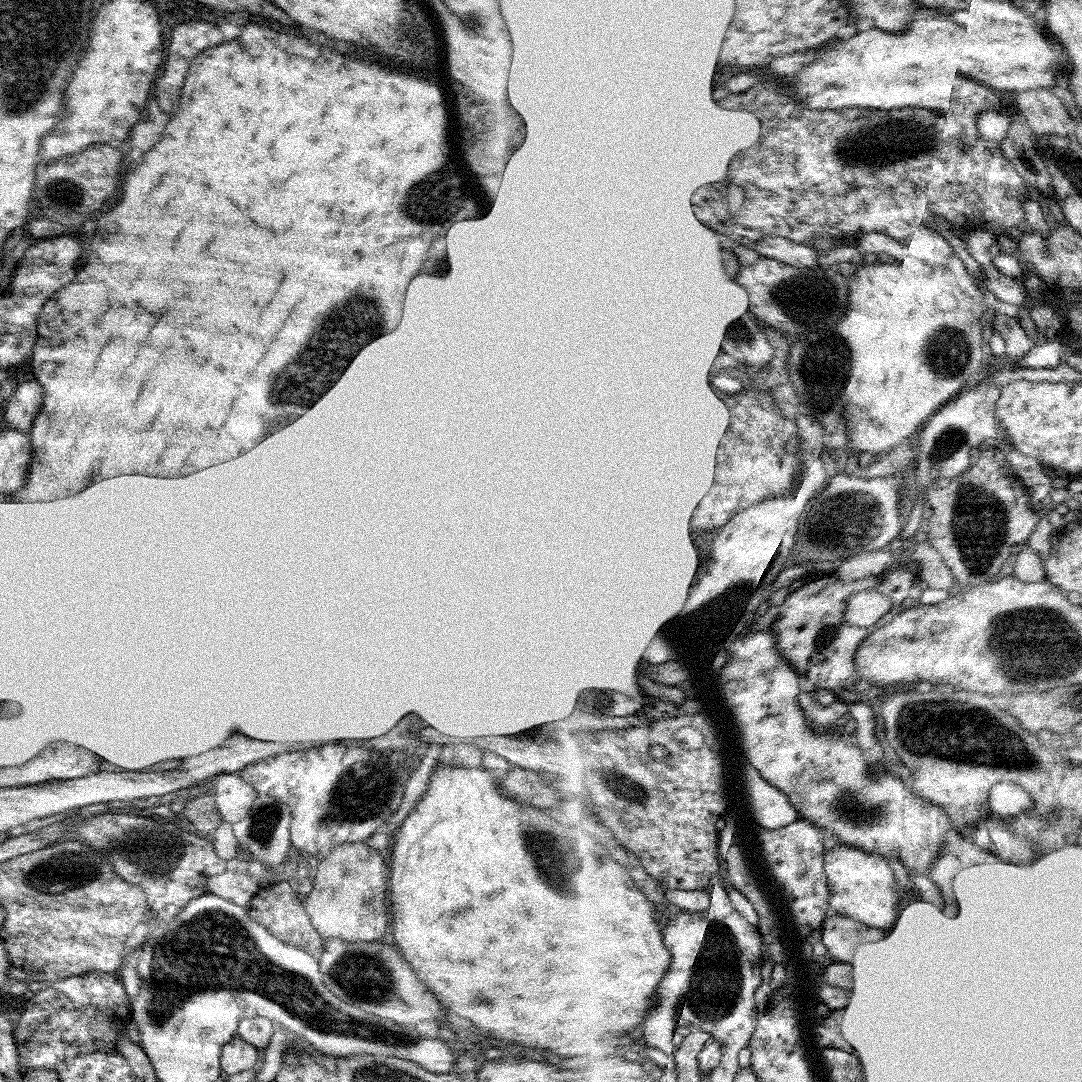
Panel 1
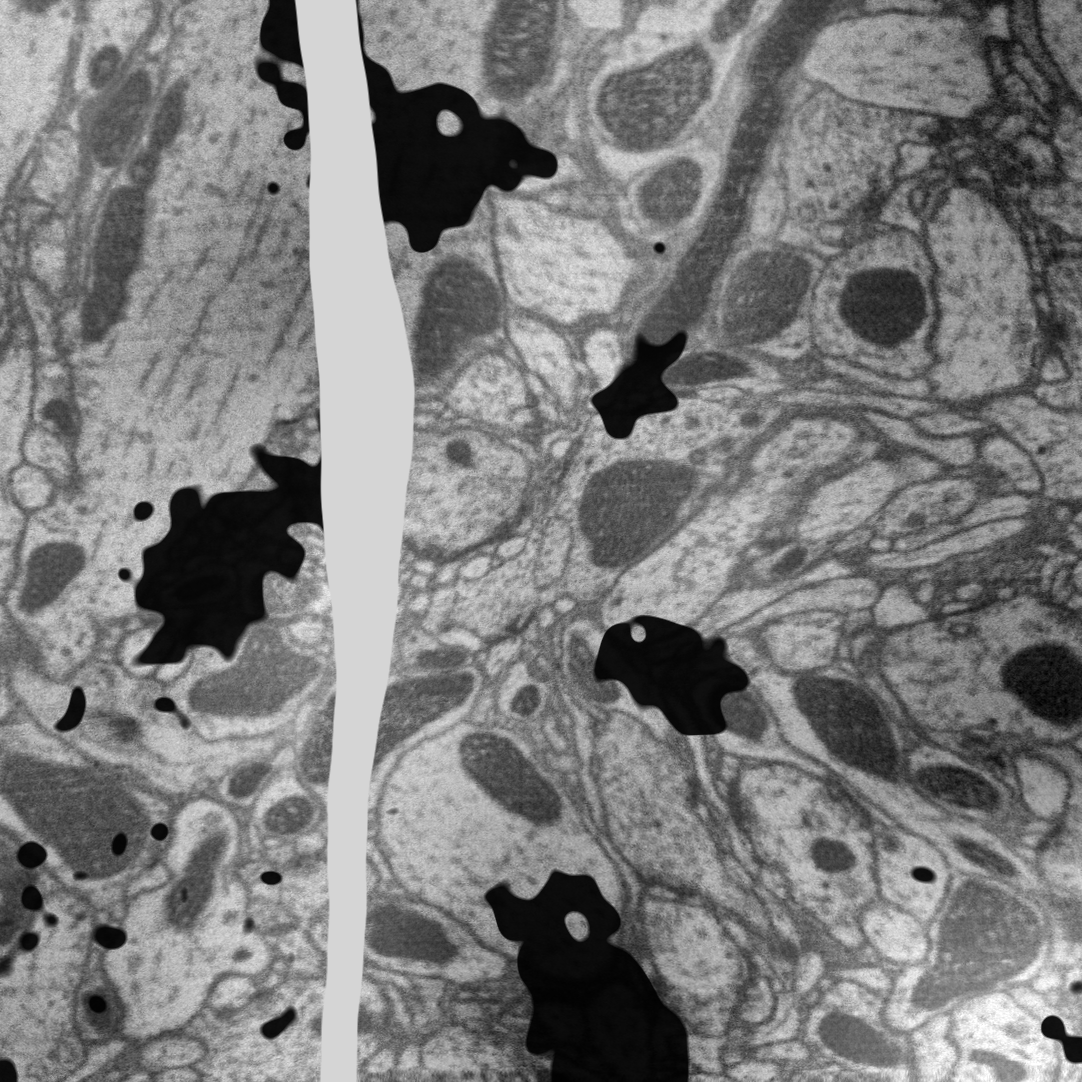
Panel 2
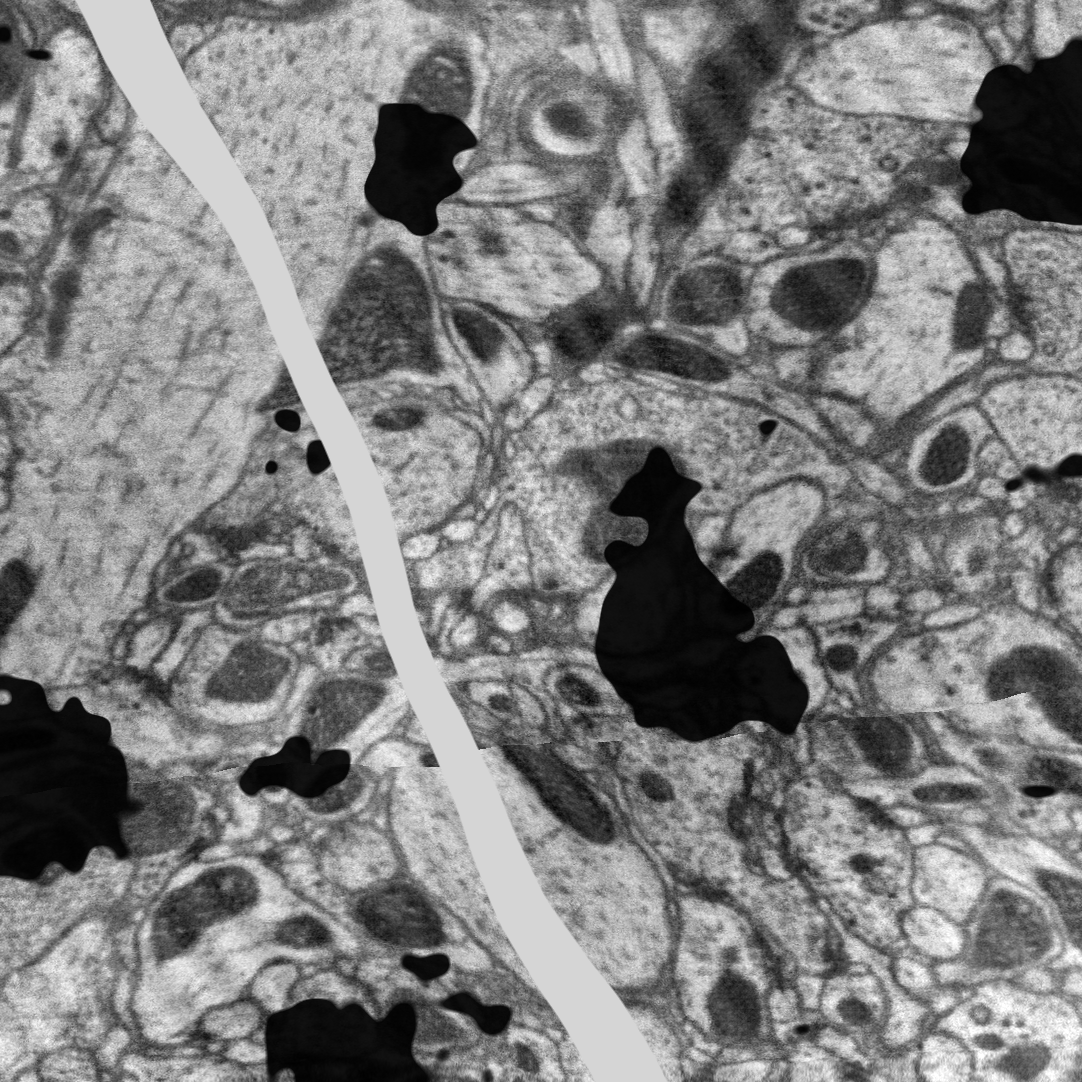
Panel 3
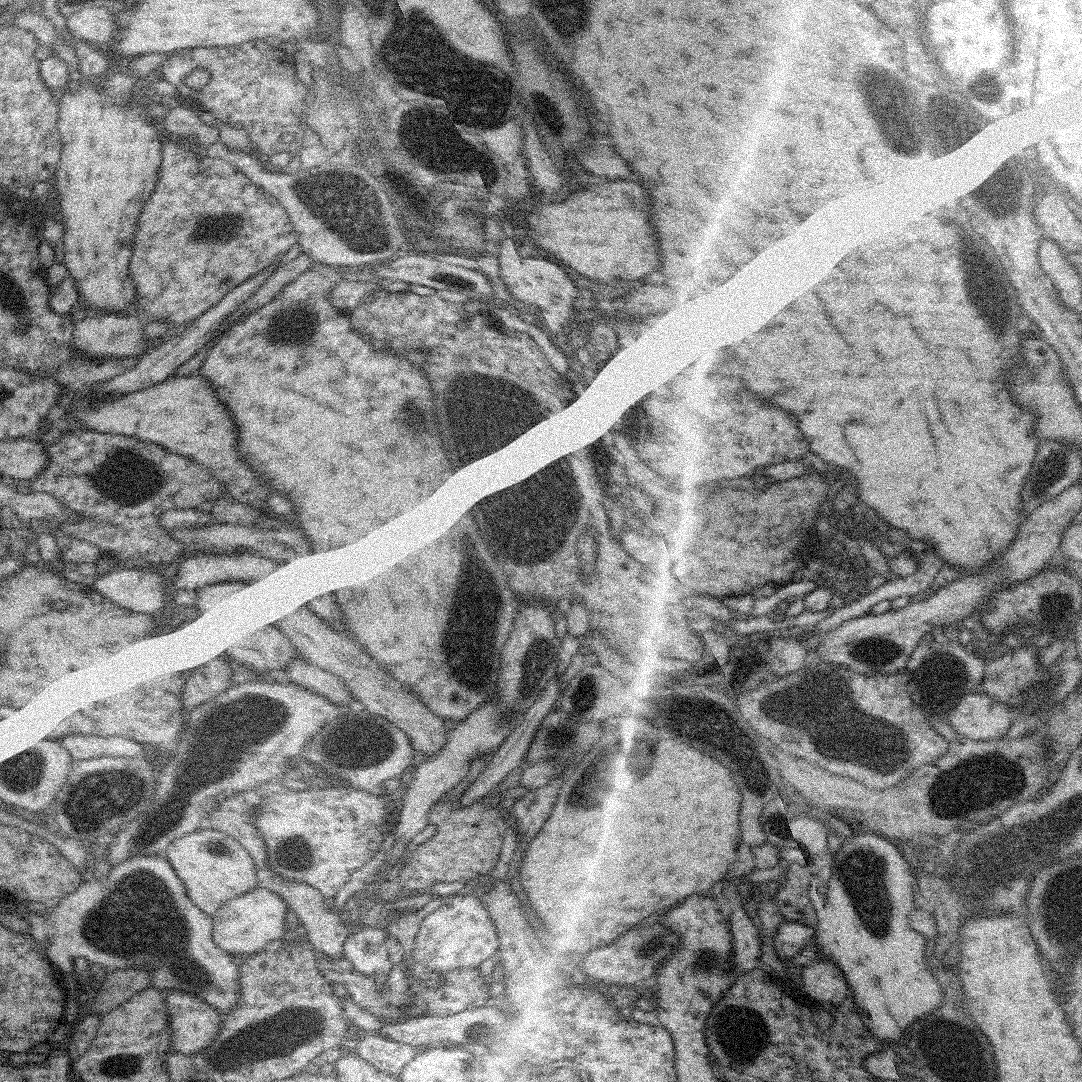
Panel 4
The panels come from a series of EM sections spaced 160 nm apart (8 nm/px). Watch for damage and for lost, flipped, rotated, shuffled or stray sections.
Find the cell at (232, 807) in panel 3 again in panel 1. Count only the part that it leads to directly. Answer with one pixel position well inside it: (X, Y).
(235, 800)

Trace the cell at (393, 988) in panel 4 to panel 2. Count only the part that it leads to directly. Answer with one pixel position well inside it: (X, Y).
(875, 979)

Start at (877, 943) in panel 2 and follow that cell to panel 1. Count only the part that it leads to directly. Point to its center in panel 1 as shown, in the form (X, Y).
(843, 937)

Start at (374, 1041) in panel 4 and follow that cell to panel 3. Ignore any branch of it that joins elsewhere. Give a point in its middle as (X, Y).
(753, 1073)

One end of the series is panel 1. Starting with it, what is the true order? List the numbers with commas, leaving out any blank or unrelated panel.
1, 3, 2, 4

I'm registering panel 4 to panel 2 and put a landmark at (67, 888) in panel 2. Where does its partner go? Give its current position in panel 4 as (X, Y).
(998, 938)

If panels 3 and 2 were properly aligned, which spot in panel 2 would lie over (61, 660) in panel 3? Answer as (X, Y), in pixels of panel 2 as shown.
(74, 660)

